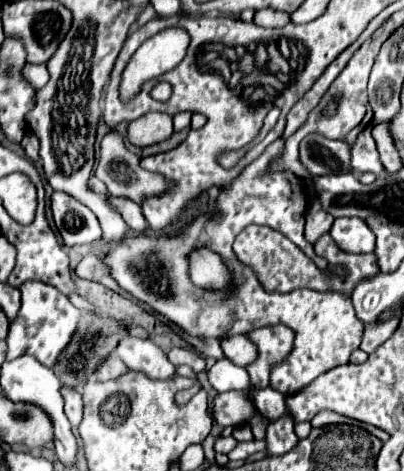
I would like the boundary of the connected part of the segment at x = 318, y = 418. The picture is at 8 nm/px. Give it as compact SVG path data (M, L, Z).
M321 411L313 417L311 425L313 427L321 427L321 425L333 425L333 423L351 423L351 419L339 415L339 413L333 413L333 411Z

